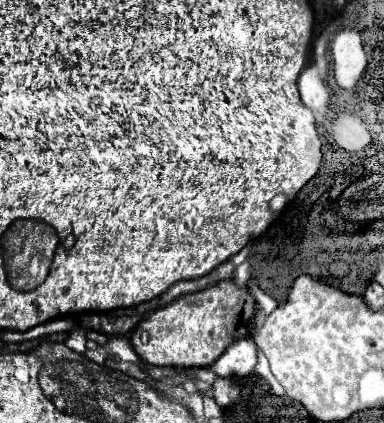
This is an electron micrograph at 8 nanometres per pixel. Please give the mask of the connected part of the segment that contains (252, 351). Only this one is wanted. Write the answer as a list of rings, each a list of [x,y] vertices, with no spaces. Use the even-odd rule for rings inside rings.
[[[252,338],[234,340],[226,352],[212,364],[218,376],[248,376],[256,366],[256,344]]]

